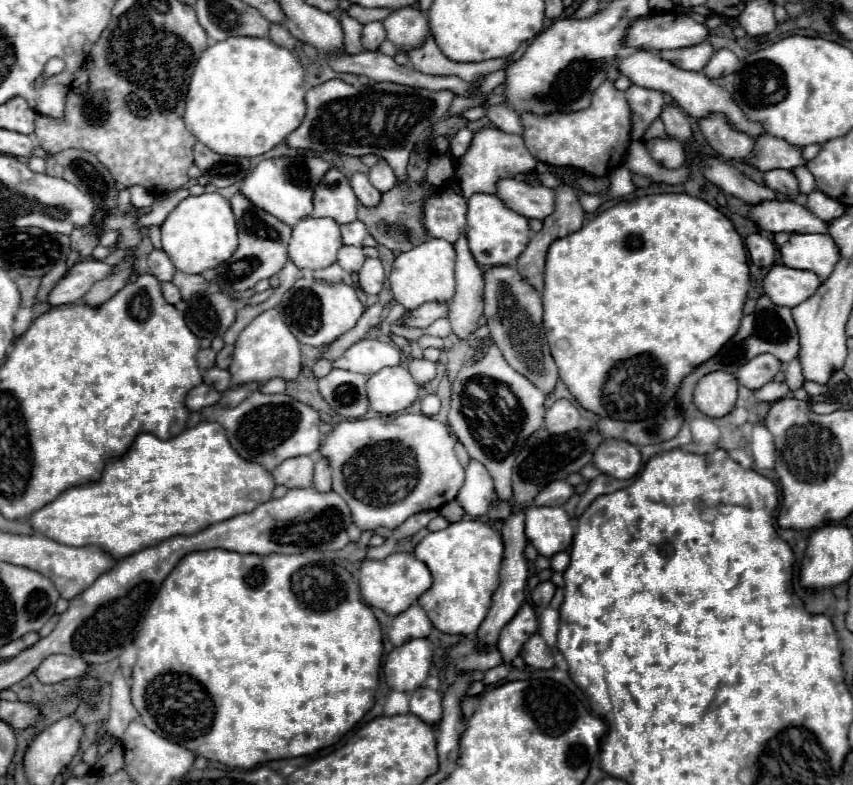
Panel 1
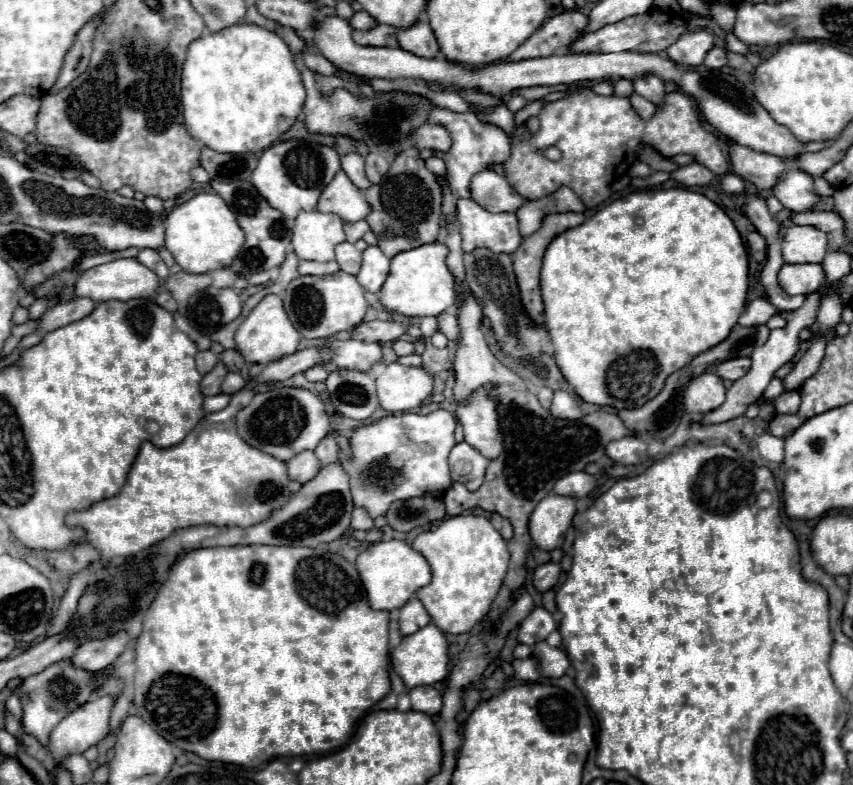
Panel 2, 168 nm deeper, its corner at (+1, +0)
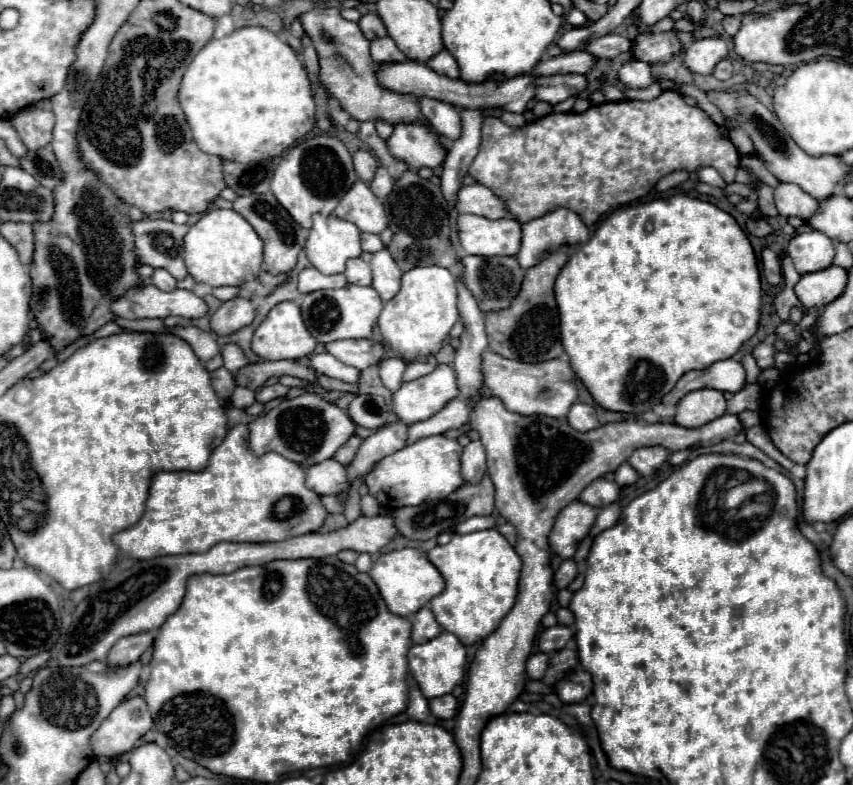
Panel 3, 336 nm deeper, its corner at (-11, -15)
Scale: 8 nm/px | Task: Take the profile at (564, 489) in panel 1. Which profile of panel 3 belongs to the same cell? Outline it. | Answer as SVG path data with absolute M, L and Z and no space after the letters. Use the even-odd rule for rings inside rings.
M596 479L592 481L582 493L580 493L580 501L592 507L608 507L610 503L614 503L618 499L620 493L620 485L616 481L606 481L606 479Z

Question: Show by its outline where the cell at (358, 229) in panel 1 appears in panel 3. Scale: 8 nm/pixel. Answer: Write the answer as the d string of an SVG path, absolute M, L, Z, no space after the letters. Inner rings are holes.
M362 233L362 249L368 251L368 253L376 253L380 249L384 249L384 243L380 241L378 235L372 235L372 233Z

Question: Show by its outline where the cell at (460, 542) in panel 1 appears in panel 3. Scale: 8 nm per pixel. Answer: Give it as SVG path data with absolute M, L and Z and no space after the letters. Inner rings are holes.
M484 529L474 533L454 533L446 545L436 545L428 559L442 573L446 589L430 601L436 621L452 631L464 645L472 645L488 637L512 609L520 579L522 561L514 547L496 531Z

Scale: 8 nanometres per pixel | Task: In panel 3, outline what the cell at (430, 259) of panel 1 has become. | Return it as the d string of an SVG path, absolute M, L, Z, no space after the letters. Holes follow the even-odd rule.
M414 267L402 275L402 287L392 301L384 303L378 317L380 333L386 345L402 361L436 355L448 339L452 325L458 321L456 277L444 267Z

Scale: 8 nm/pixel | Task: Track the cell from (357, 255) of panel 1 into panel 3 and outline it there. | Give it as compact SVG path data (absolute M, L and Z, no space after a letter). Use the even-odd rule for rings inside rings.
M360 257L358 259L348 259L344 275L346 275L348 283L354 283L354 285L370 285L372 283L370 265L364 263Z

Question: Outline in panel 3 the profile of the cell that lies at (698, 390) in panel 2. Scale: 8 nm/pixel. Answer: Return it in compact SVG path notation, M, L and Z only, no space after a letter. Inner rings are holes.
M700 389L700 391L690 391L680 399L676 405L676 415L674 421L680 427L686 429L696 429L702 427L726 413L726 399L722 391L716 389Z

